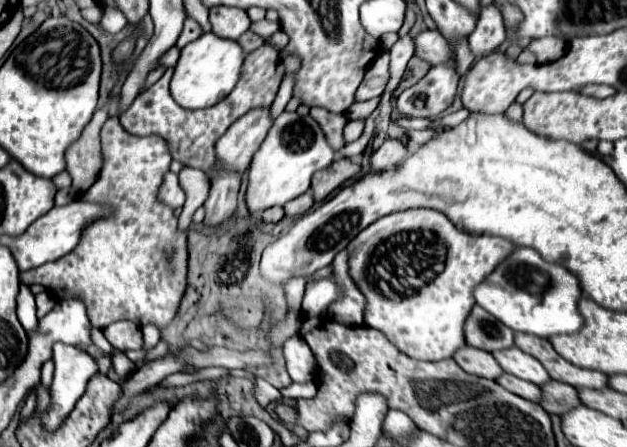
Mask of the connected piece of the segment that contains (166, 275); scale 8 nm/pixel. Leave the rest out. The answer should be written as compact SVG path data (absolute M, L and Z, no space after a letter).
M118 116L108 118L102 126L102 152L104 152L104 168L98 176L98 180L82 194L78 194L78 200L84 202L96 202L96 204L108 204L112 210L110 216L98 218L84 228L78 246L68 252L68 256L48 262L36 270L20 272L20 282L26 286L40 284L48 292L58 294L58 288L64 292L64 296L78 296L88 310L88 320L94 328L104 330L108 324L118 320L134 320L140 326L156 324L158 328L164 328L172 322L172 318L178 312L180 298L186 288L186 232L178 232L178 220L174 218L172 208L160 204L156 200L160 180L164 172L168 172L172 156L168 152L168 144L160 140L158 136L134 136L128 134Z

